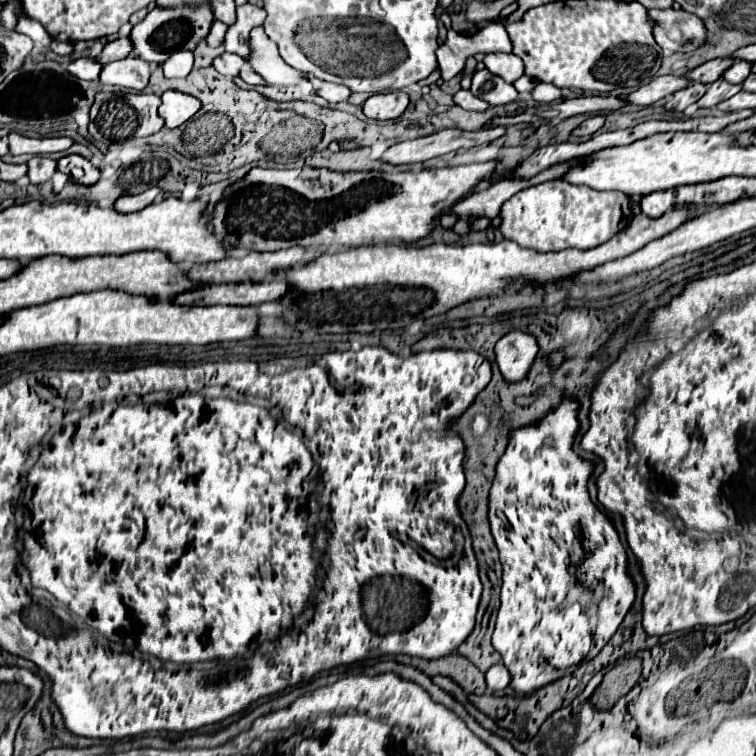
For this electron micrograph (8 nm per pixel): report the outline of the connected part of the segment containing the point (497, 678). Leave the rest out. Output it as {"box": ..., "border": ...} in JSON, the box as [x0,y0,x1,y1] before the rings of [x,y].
{"box":[486,662,512,692],"border":[[[500,662],[500,664],[494,664],[488,672],[486,672],[486,684],[488,684],[488,692],[498,692],[498,690],[504,690],[508,688],[512,682],[512,676],[510,672],[506,670],[506,666]]]}

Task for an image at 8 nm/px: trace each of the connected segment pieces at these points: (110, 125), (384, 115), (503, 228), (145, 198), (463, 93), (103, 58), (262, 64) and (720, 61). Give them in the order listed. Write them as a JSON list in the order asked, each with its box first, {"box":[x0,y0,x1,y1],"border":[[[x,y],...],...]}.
[{"box":[88,92,164,144],"border":[[[98,92],[90,108],[88,132],[96,142],[112,144],[124,142],[128,138],[140,138],[156,134],[164,128],[164,120],[158,116],[160,96],[154,94],[134,94],[134,92]]]},{"box":[362,92,408,120],"border":[[[386,92],[386,94],[372,94],[362,104],[362,112],[366,118],[372,120],[394,120],[404,114],[406,106],[408,106],[408,94]]]},{"box":[499,180,632,252],"border":[[[550,180],[514,194],[500,210],[502,223],[499,229],[506,239],[522,248],[534,248],[536,252],[596,248],[626,228],[632,218],[628,202],[630,198],[622,192],[598,192],[586,186],[570,186],[562,184],[562,180]]]},{"box":[114,186,162,214],"border":[[[154,186],[154,188],[150,188],[150,190],[142,192],[142,194],[136,194],[136,196],[120,196],[120,198],[116,200],[114,208],[116,208],[118,212],[124,212],[124,214],[128,214],[128,212],[138,212],[138,210],[146,208],[148,204],[152,204],[160,192],[162,192],[162,190],[160,190],[158,186]]]},{"box":[454,90,492,112],"border":[[[460,90],[460,92],[456,92],[456,94],[454,94],[454,102],[456,102],[458,106],[462,106],[464,110],[476,110],[476,112],[484,112],[484,110],[492,108],[486,100],[476,98],[470,90]]]},{"box":[96,38,132,64],"border":[[[118,38],[114,42],[108,42],[102,48],[102,52],[96,56],[96,60],[100,64],[108,64],[108,62],[114,62],[114,60],[122,60],[122,58],[126,58],[130,54],[130,48],[132,48],[132,44],[130,44],[128,38]]]},{"box":[246,26,308,86],"border":[[[262,26],[252,28],[250,32],[250,54],[246,62],[272,86],[294,86],[308,80],[306,72],[290,68],[280,58],[276,44],[266,36]]]},{"box":[688,56,736,84],"border":[[[728,56],[728,58],[714,58],[714,60],[704,62],[698,68],[694,68],[688,76],[690,76],[690,80],[698,80],[702,84],[710,84],[710,82],[718,80],[734,64],[734,60],[736,58],[732,58],[732,56]]]}]

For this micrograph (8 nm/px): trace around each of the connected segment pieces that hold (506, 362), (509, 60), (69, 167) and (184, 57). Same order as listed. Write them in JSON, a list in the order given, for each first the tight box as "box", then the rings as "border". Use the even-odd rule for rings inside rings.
[{"box":[494,330,538,382],"border":[[[514,330],[496,342],[494,352],[498,352],[498,368],[502,376],[510,382],[524,380],[538,356],[538,344],[532,334]]]},{"box":[484,54,524,82],"border":[[[486,54],[484,56],[484,66],[504,78],[506,82],[516,82],[524,74],[524,64],[516,54]]]},{"box":[58,154,100,186],"border":[[[78,154],[60,158],[58,160],[58,172],[64,172],[66,176],[70,176],[70,182],[84,184],[84,186],[96,184],[96,180],[100,176],[100,172],[86,158],[82,158]]]},{"box":[162,50,194,78],"border":[[[178,50],[174,52],[162,66],[164,66],[164,76],[166,78],[182,78],[188,76],[192,70],[194,62],[194,52],[190,50]]]}]

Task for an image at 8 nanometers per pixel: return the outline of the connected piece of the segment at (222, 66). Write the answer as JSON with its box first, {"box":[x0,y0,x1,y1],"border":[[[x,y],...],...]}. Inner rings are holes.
{"box":[212,52,244,78],"border":[[[224,52],[218,58],[214,58],[214,62],[212,62],[212,66],[220,74],[226,74],[228,78],[236,78],[238,72],[240,72],[240,68],[242,68],[242,64],[244,64],[244,60],[238,54],[228,54],[228,52]]]}

